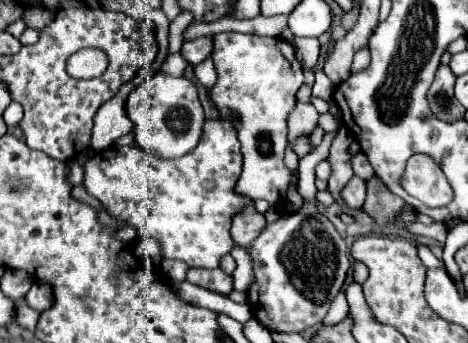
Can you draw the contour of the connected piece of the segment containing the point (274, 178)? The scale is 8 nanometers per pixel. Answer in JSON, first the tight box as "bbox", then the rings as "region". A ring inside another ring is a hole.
{"bbox":[210,32,304,204],"region":[[[222,32],[214,36],[214,66],[218,72],[218,82],[210,90],[210,100],[216,108],[220,108],[224,114],[222,118],[230,118],[230,112],[240,114],[238,140],[242,144],[242,156],[244,166],[242,174],[236,182],[236,194],[242,194],[250,200],[266,200],[268,204],[284,204],[288,200],[288,190],[298,184],[298,172],[286,168],[284,164],[284,152],[286,152],[286,138],[288,138],[288,114],[296,104],[296,92],[304,82],[302,66],[296,58],[296,52],[290,42],[282,38],[270,38],[270,36],[256,36],[256,34],[240,34],[240,32]]]}

